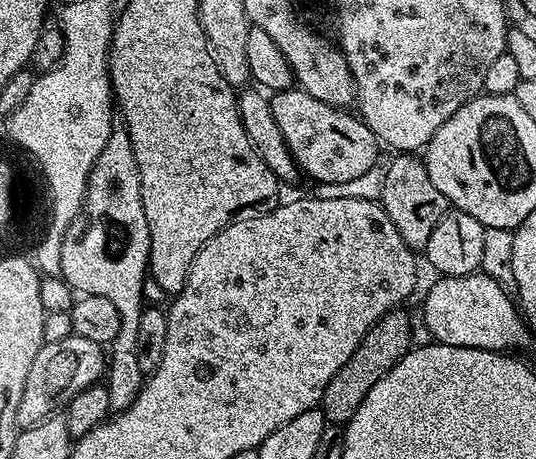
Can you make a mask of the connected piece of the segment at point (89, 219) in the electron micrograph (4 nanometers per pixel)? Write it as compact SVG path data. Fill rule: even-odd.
M119 113L112 117L112 131L99 159L95 159L85 188L85 204L77 218L61 236L60 276L78 294L103 295L115 303L119 311L121 330L113 340L107 357L109 408L120 411L131 407L143 384L143 374L137 362L137 332L143 308L143 294L149 268L149 228L143 211L139 167L131 147L130 133Z

